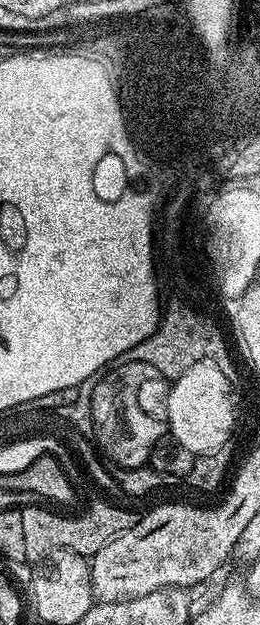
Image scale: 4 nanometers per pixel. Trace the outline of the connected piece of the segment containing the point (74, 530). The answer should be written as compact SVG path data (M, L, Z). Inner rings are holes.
M94 503L79 515L61 515L61 510L46 505L27 507L25 517L26 549L31 556L51 555L53 551L71 551L77 555L93 557L120 533L124 533L139 521L139 512L117 507L114 503ZM50 510L50 511L49 511Z

